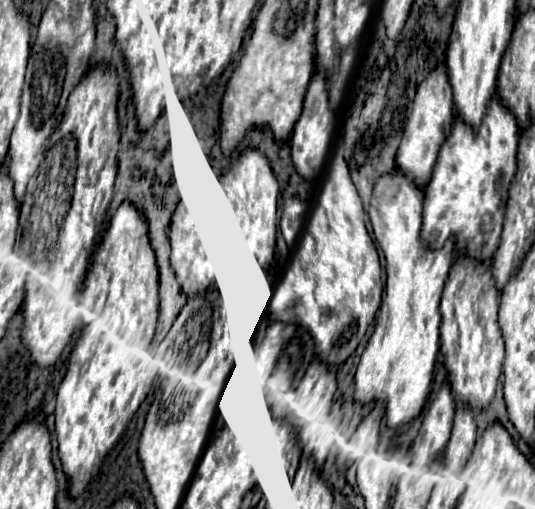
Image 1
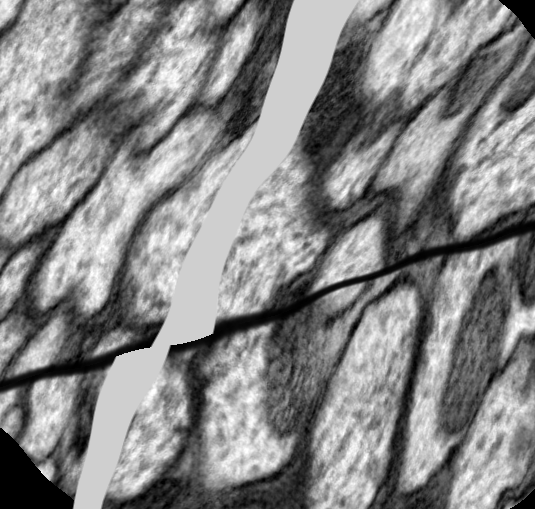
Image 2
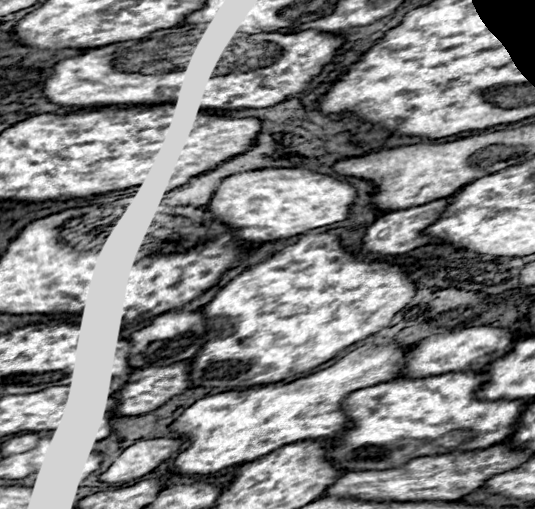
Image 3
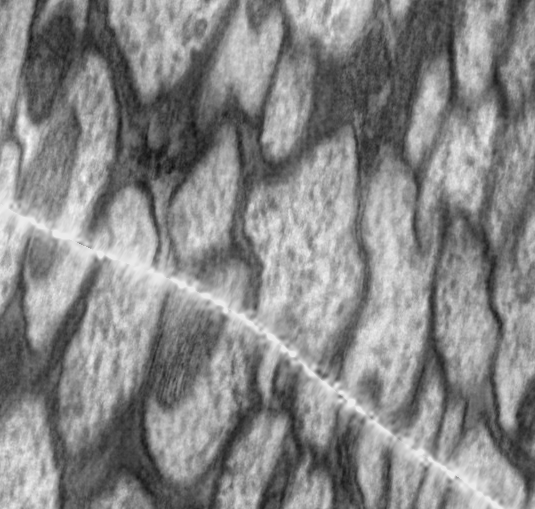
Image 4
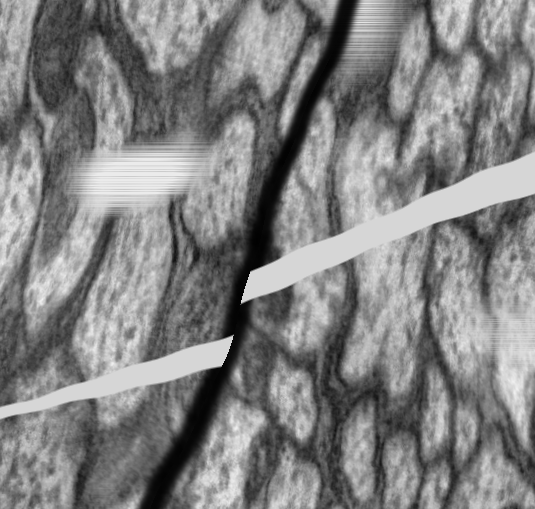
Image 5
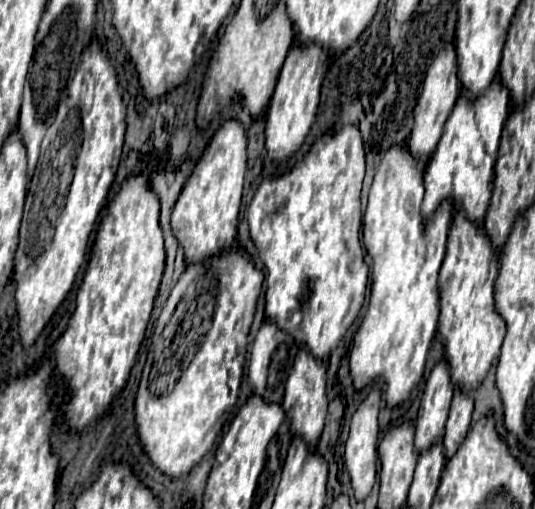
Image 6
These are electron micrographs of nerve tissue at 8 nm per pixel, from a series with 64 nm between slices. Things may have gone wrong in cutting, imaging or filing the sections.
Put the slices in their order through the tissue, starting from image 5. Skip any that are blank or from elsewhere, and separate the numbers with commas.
5, 6, 4, 2, 1, 3

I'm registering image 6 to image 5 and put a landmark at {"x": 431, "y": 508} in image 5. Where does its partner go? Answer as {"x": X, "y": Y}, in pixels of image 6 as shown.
{"x": 423, "y": 488}

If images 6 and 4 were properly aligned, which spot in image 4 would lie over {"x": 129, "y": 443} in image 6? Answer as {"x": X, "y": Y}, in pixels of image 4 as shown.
{"x": 136, "y": 447}

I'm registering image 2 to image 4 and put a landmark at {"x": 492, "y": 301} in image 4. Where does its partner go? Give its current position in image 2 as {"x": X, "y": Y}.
{"x": 52, "y": 142}

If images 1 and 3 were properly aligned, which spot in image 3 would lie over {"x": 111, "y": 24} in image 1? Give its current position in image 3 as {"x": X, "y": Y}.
{"x": 394, "y": 22}

